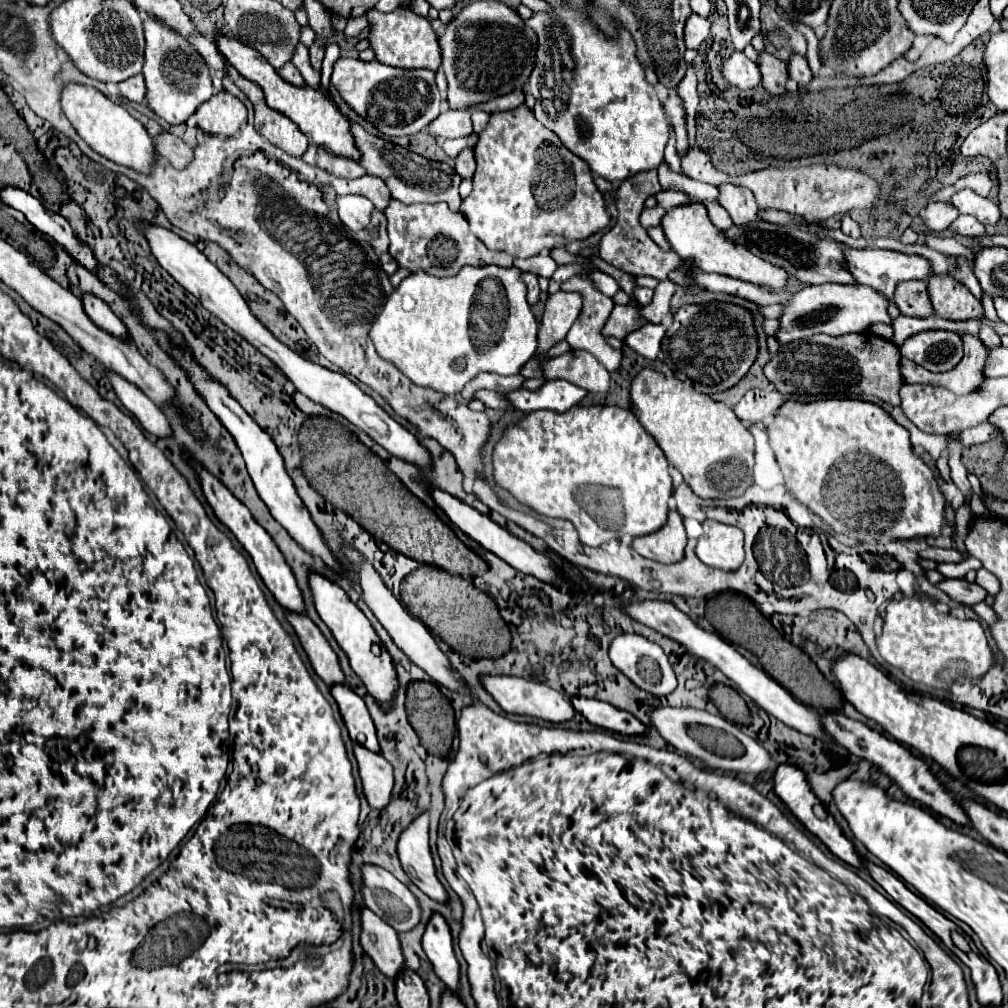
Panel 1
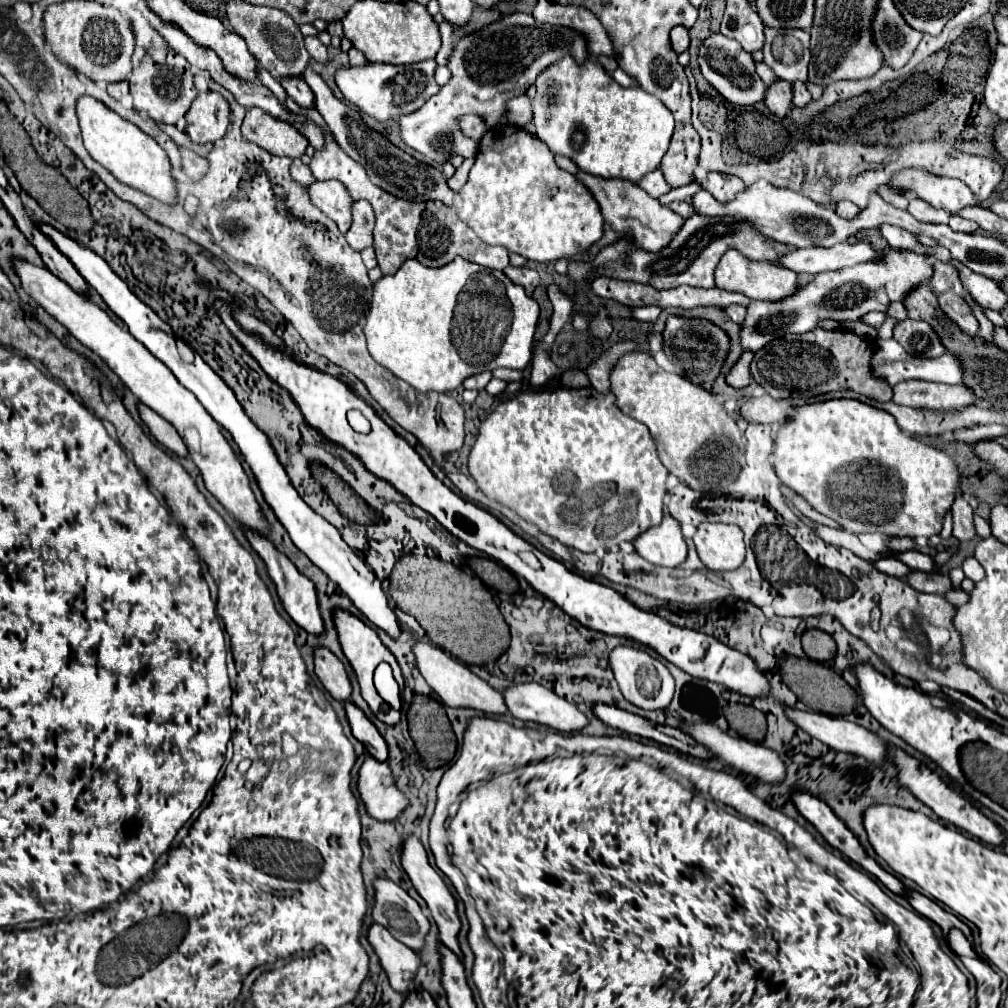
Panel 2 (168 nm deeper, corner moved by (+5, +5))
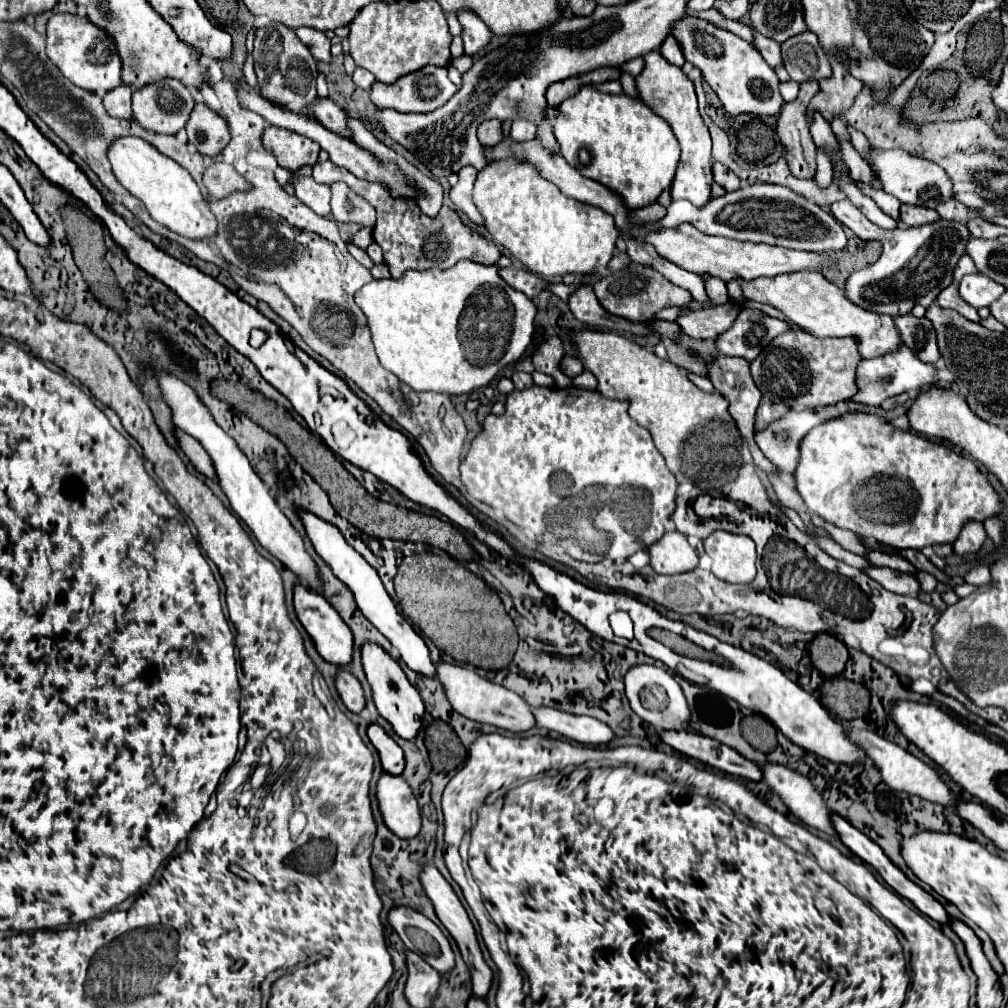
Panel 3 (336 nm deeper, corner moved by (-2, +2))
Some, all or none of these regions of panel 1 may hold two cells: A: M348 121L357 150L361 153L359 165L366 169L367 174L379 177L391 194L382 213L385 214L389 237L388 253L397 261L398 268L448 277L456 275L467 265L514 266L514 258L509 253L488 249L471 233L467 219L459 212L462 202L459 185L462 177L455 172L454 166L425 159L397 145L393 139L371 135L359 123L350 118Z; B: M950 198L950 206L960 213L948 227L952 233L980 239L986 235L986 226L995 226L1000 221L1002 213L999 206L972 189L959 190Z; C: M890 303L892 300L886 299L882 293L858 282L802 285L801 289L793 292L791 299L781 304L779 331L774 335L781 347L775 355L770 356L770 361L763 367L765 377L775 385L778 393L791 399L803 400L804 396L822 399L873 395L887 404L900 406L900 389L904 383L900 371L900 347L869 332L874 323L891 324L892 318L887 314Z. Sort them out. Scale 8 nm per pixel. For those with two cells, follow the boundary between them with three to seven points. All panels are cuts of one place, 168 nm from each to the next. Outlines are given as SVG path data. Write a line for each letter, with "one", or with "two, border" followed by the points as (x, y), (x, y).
A: two, border (391, 198), (396, 198), (405, 203), (443, 201), (453, 211), (458, 212)
B: two, border (960, 214), (974, 216), (985, 226)
C: two, border (868, 331), (851, 332), (837, 336), (817, 333), (781, 344)

